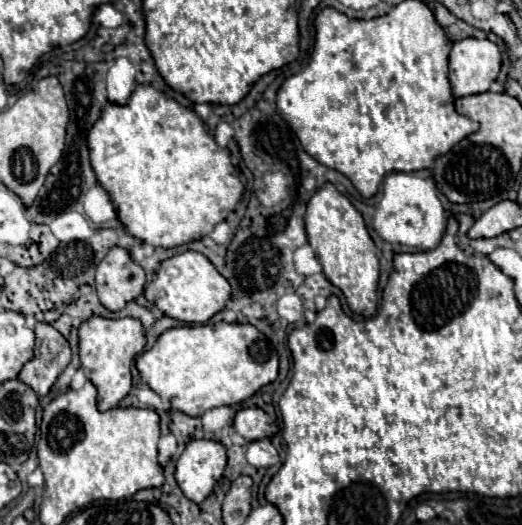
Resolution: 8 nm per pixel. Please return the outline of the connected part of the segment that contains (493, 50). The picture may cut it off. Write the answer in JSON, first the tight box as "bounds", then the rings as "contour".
{"bounds":[448,39,500,99],"contour":[[[462,39],[452,45],[448,79],[456,99],[488,91],[498,71],[500,51],[492,41]]]}

